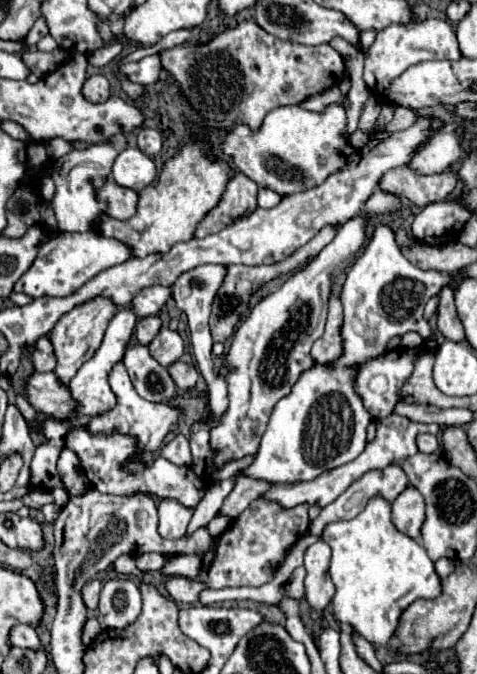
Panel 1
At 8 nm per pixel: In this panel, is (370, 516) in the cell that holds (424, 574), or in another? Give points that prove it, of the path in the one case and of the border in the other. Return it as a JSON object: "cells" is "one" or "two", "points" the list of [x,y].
{"cells":"one","points":[[407,564],[389,540],[377,530]]}

